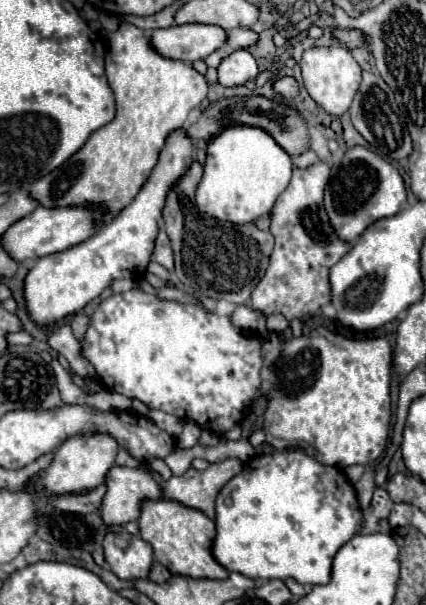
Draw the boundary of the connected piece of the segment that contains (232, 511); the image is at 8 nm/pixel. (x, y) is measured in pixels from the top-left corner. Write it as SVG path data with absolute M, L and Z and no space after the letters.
M283 451L283 453L273 453L273 455L259 455L253 457L251 461L245 463L243 471L239 475L235 475L217 495L217 517L215 517L215 539L213 539L213 557L227 569L227 571L237 571L245 577L251 579L287 579L293 577L299 583L305 585L323 585L329 581L331 577L331 561L335 557L335 553L339 551L339 547L343 543L347 543L361 527L361 507L355 495L353 485L347 481L347 477L343 475L343 471L339 471L337 467L323 467L321 463L317 463L313 457L305 455L303 451Z

